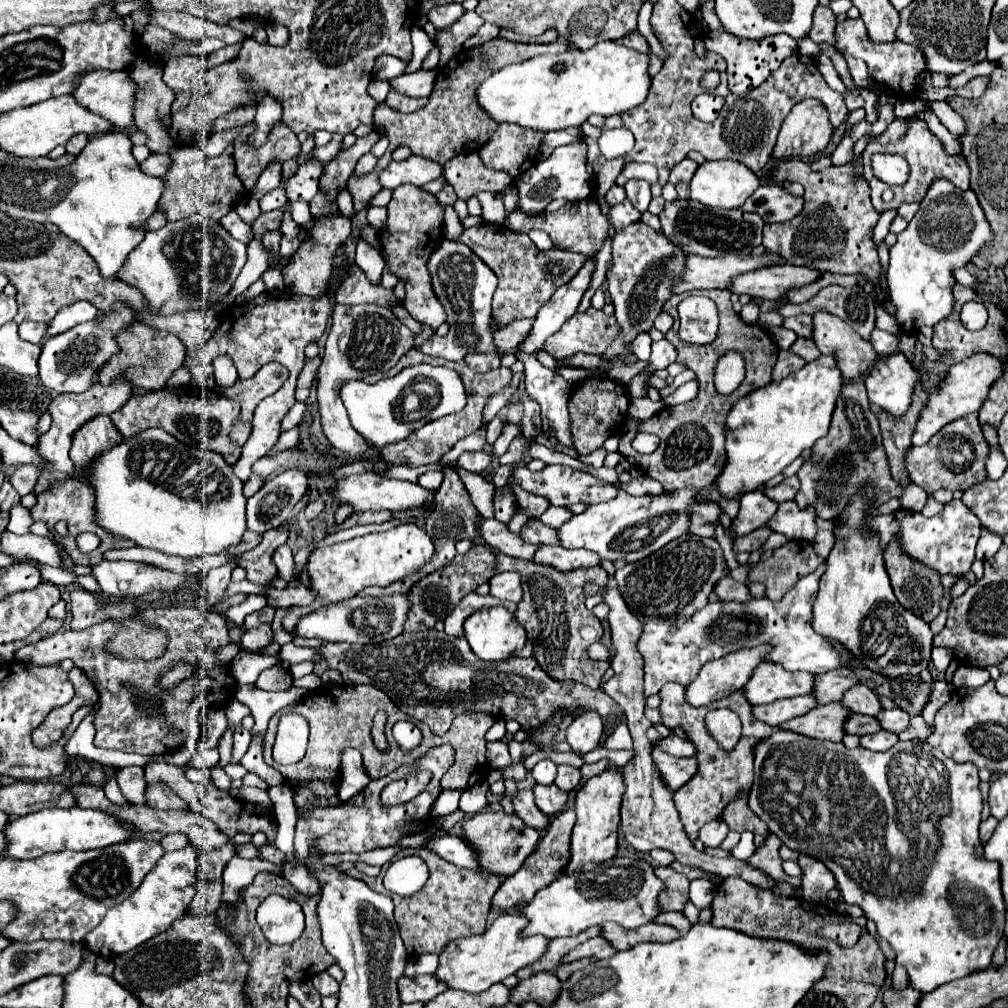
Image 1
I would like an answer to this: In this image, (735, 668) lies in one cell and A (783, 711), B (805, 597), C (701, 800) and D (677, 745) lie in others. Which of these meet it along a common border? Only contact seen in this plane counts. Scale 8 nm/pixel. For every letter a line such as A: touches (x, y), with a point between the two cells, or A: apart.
A: apart
B: touches (727, 655)
C: touches (707, 703)
D: apart

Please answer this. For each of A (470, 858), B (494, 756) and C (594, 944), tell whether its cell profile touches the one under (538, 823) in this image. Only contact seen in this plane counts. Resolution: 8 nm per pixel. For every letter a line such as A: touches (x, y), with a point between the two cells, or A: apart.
A: apart
B: apart
C: apart

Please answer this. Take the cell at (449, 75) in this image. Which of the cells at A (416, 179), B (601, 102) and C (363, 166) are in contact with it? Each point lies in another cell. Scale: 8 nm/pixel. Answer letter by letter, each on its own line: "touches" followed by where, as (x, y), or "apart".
A: touches (428, 159)
B: touches (517, 62)
C: touches (368, 172)

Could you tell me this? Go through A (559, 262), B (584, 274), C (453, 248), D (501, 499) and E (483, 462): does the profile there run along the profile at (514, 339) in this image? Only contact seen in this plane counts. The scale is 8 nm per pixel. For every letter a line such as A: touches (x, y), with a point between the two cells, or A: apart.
A: touches (512, 322)
B: touches (528, 334)
C: touches (495, 343)
D: apart
E: apart

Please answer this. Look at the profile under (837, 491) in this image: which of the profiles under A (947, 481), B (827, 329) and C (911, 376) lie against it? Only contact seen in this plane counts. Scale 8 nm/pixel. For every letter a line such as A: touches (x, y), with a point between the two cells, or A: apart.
A: touches (920, 487)
B: touches (853, 379)
C: touches (865, 390)

